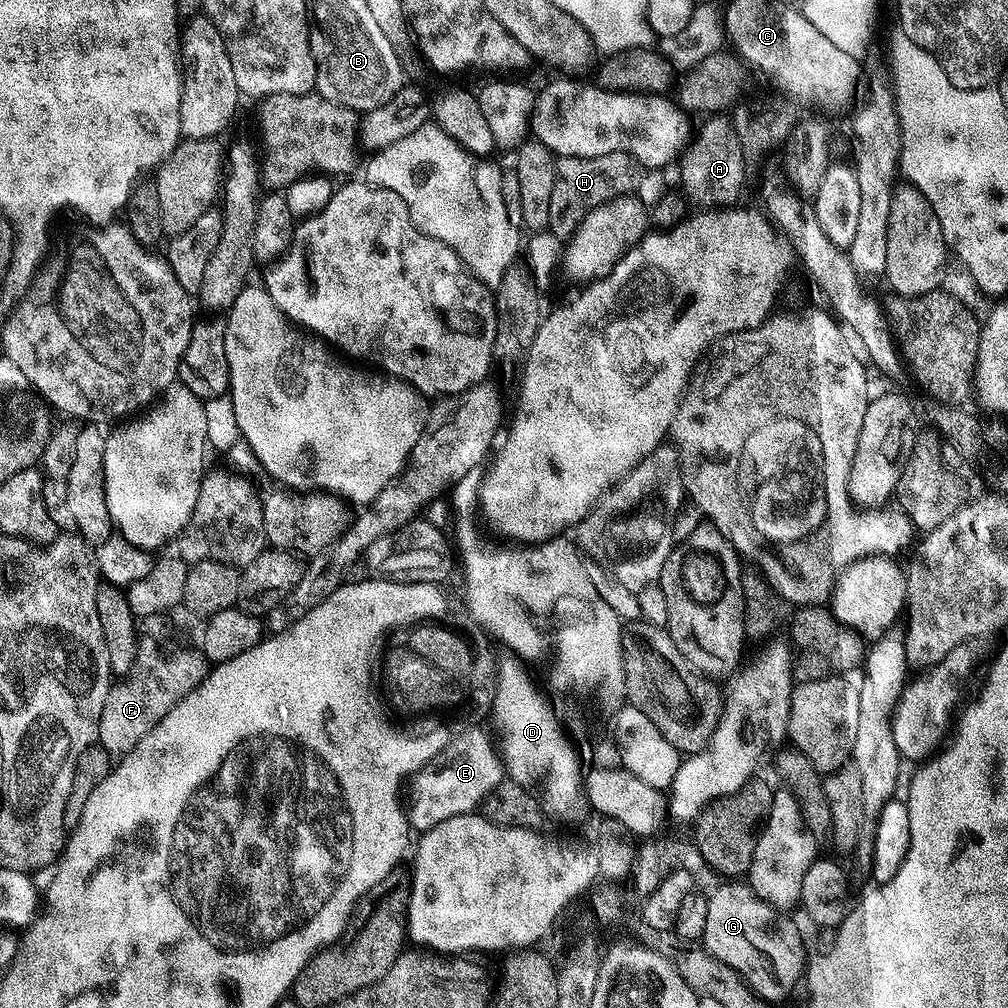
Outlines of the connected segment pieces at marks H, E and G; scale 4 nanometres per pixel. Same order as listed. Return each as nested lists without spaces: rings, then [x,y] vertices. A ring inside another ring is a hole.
[[[611,152],[594,158],[585,156],[561,156],[556,162],[554,194],[550,198],[550,222],[548,231],[562,242],[576,232],[576,227],[598,206],[620,196],[637,191],[636,187],[644,180],[645,169],[630,154]]]
[[[480,728],[466,729],[457,740],[449,739],[432,763],[411,777],[406,788],[406,815],[409,825],[415,831],[417,828],[417,833],[428,832],[438,826],[438,822],[446,822],[446,818],[475,813],[505,779],[506,773],[493,737],[489,733],[488,736]]]
[[[724,882],[716,893],[708,896],[706,930],[702,937],[702,946],[733,968],[763,1000],[779,1002],[786,999],[795,990],[796,983],[799,980],[801,983],[806,976],[806,949],[802,944],[802,934],[798,932],[791,915],[762,902],[762,898],[755,896],[744,882]]]

